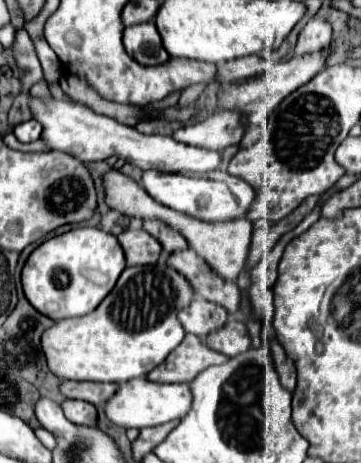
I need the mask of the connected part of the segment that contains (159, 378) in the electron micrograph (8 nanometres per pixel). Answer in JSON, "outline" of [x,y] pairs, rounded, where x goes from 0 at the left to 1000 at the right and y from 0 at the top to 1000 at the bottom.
{"outline":[[[515,721],[454,786],[432,790],[404,816],[416,825],[532,825],[576,790],[620,786],[632,778],[632,769],[576,752],[560,739],[565,734],[554,726]]]}

